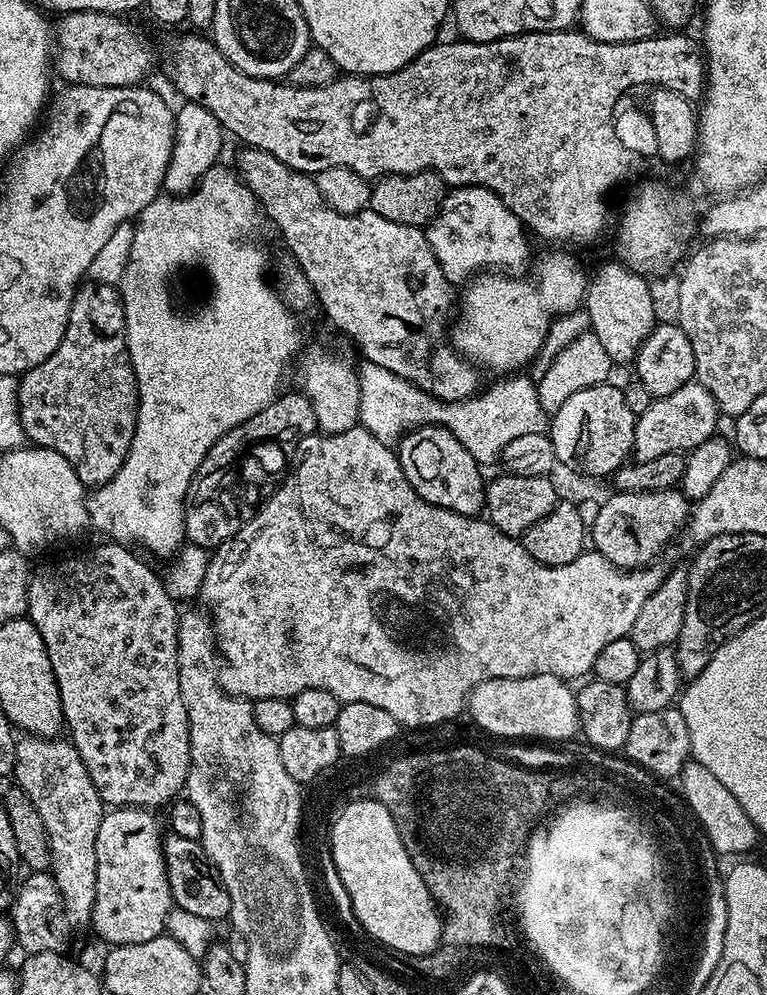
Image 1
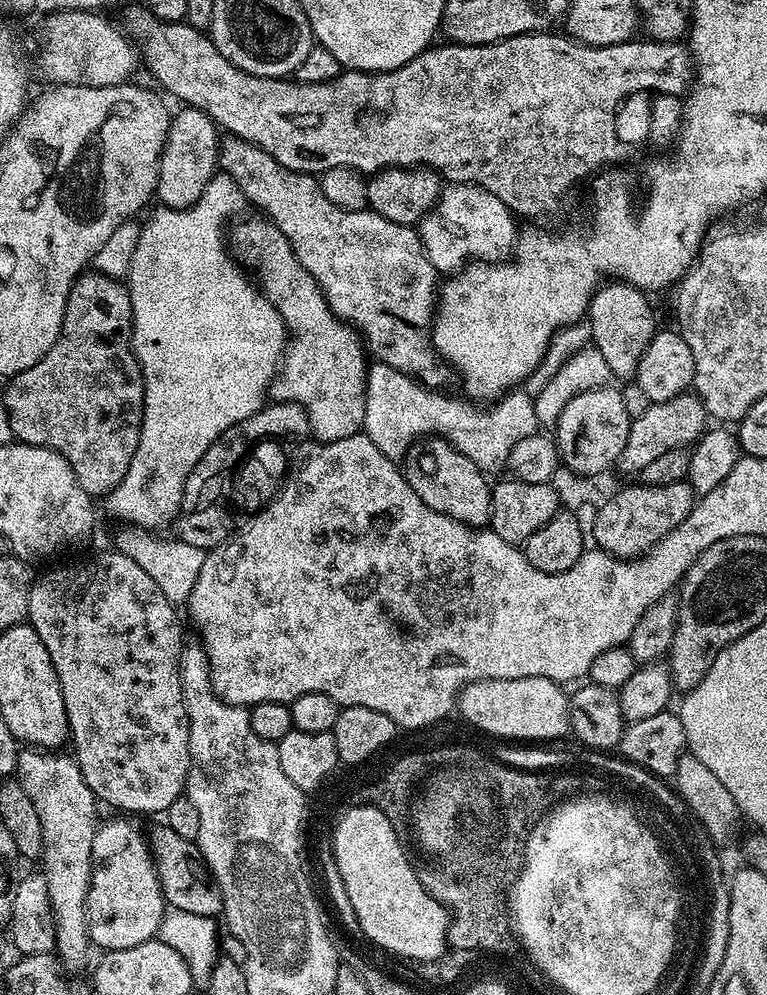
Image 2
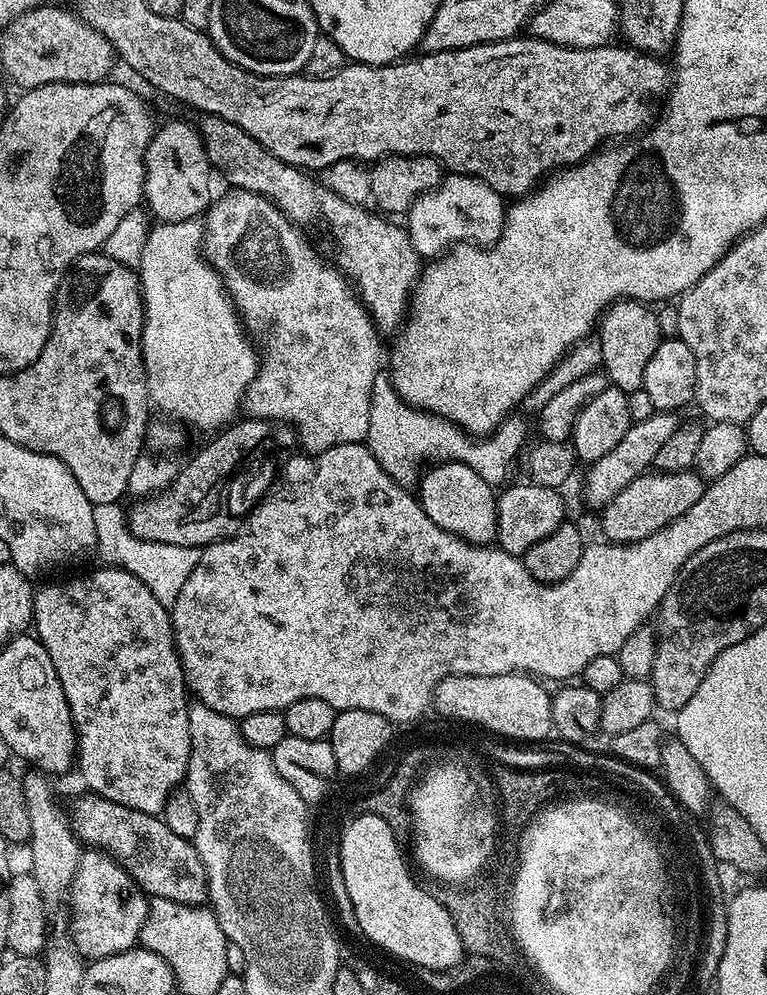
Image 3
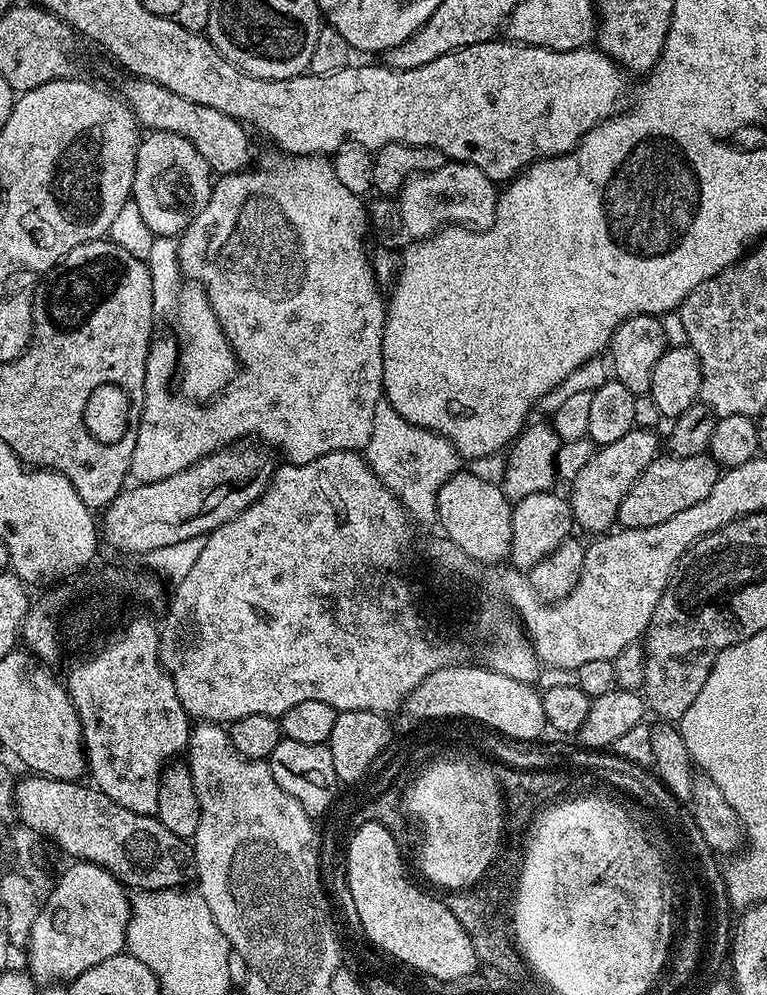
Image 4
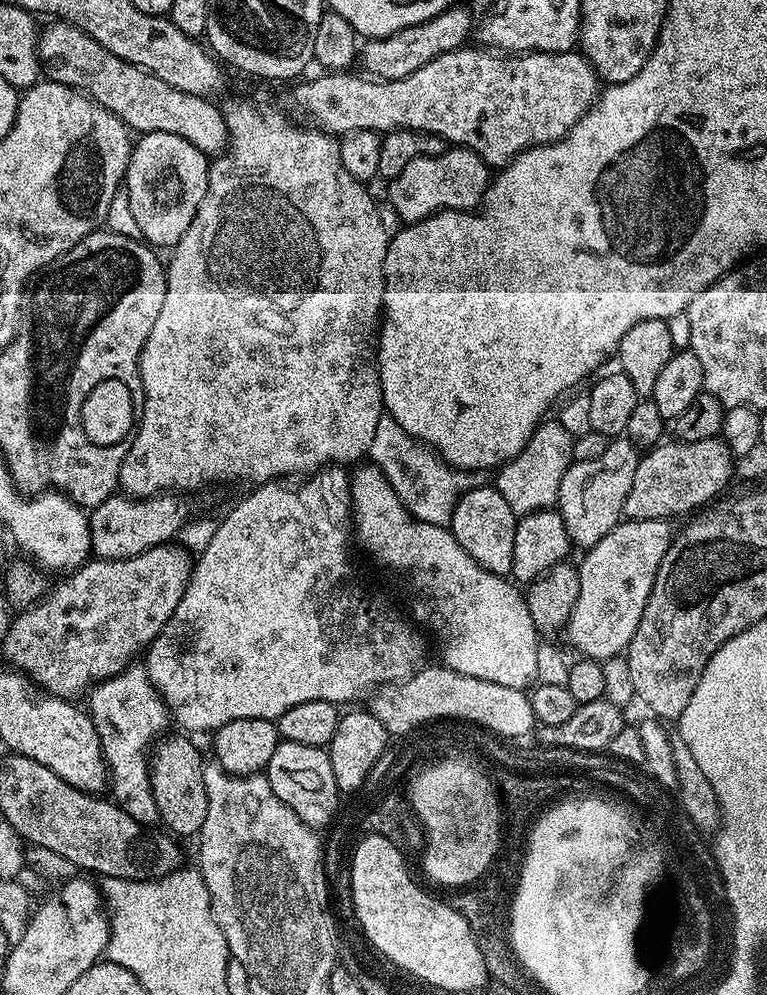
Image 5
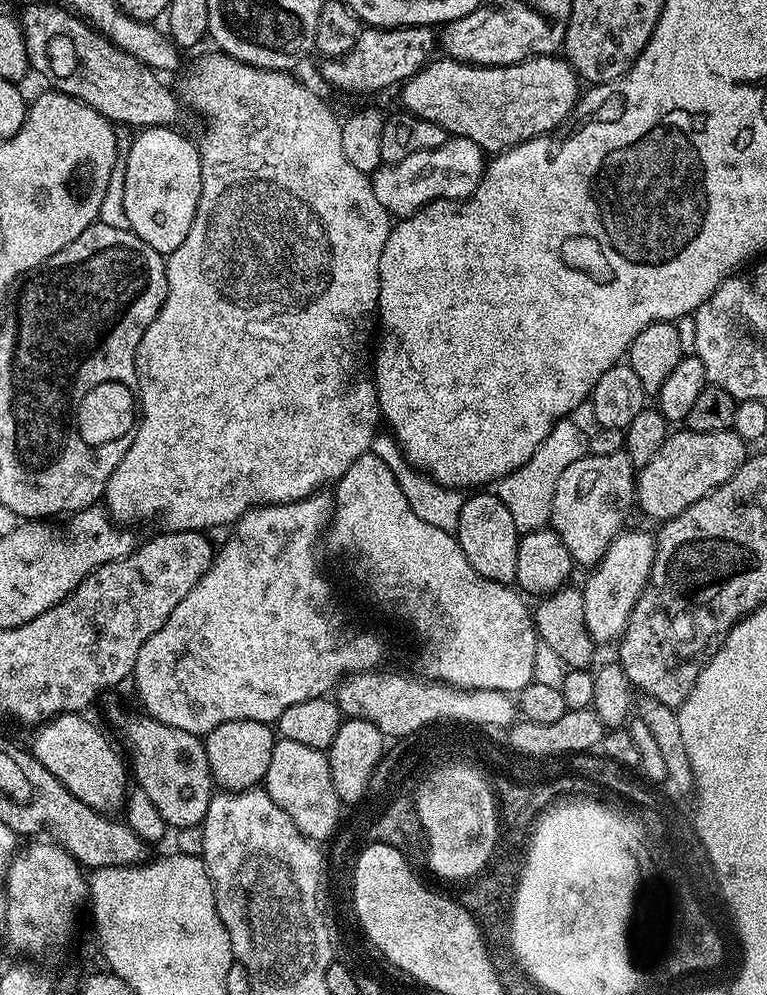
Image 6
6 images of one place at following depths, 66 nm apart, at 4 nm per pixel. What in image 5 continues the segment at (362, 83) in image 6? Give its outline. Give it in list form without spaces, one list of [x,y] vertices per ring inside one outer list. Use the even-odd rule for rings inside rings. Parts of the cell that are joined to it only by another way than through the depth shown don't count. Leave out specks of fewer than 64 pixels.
[[[453,6],[439,12],[434,18],[426,22],[418,22],[406,26],[406,30],[398,30],[386,38],[377,40],[368,40],[365,48],[362,48],[362,64],[364,60],[363,71],[369,77],[378,80],[397,80],[406,78],[406,74],[414,74],[426,62],[438,58],[438,54],[446,54],[455,48],[463,48],[469,43],[468,35],[474,32],[474,16],[468,8],[459,8]]]

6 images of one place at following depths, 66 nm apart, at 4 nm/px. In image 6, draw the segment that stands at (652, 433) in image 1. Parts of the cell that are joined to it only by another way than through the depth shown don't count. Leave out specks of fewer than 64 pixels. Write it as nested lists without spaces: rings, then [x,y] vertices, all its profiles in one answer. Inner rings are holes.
[[[623,450],[605,456],[586,455],[562,471],[554,492],[550,527],[562,538],[577,565],[599,564],[612,540],[625,527],[624,511],[633,507],[635,495],[632,460]]]

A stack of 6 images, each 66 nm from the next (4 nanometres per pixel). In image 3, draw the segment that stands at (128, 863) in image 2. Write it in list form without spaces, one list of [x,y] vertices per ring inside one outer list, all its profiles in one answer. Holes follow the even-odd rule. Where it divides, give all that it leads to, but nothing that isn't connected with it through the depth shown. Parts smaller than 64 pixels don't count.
[[[89,847],[80,853],[67,903],[70,905],[70,935],[74,946],[81,956],[94,961],[137,947],[150,900],[113,856]]]

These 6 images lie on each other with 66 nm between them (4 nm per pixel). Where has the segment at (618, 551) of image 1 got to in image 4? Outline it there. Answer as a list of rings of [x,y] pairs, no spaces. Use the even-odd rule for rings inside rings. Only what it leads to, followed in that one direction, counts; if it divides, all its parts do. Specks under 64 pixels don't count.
[[[657,455],[656,459],[642,470],[642,474],[630,486],[626,498],[616,511],[616,524],[620,528],[645,528],[658,526],[658,522],[666,522],[666,518],[674,518],[674,514],[694,506],[694,502],[702,502],[710,490],[714,490],[714,482],[719,478],[721,469],[711,456],[674,456]]]

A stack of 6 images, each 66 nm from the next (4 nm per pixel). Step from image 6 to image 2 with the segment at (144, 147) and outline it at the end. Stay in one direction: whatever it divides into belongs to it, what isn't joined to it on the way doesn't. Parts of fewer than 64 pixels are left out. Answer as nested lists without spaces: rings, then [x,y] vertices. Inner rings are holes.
[[[187,106],[171,117],[166,140],[160,154],[155,199],[165,208],[189,208],[206,190],[218,172],[218,149],[221,137],[216,136],[218,125],[202,110]]]

